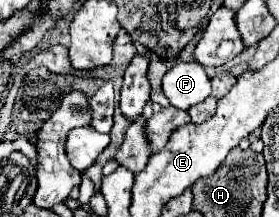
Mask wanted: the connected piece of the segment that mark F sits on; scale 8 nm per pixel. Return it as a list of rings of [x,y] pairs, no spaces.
[[[175,63],[163,77],[163,93],[171,105],[189,109],[211,95],[211,81],[199,63]]]

